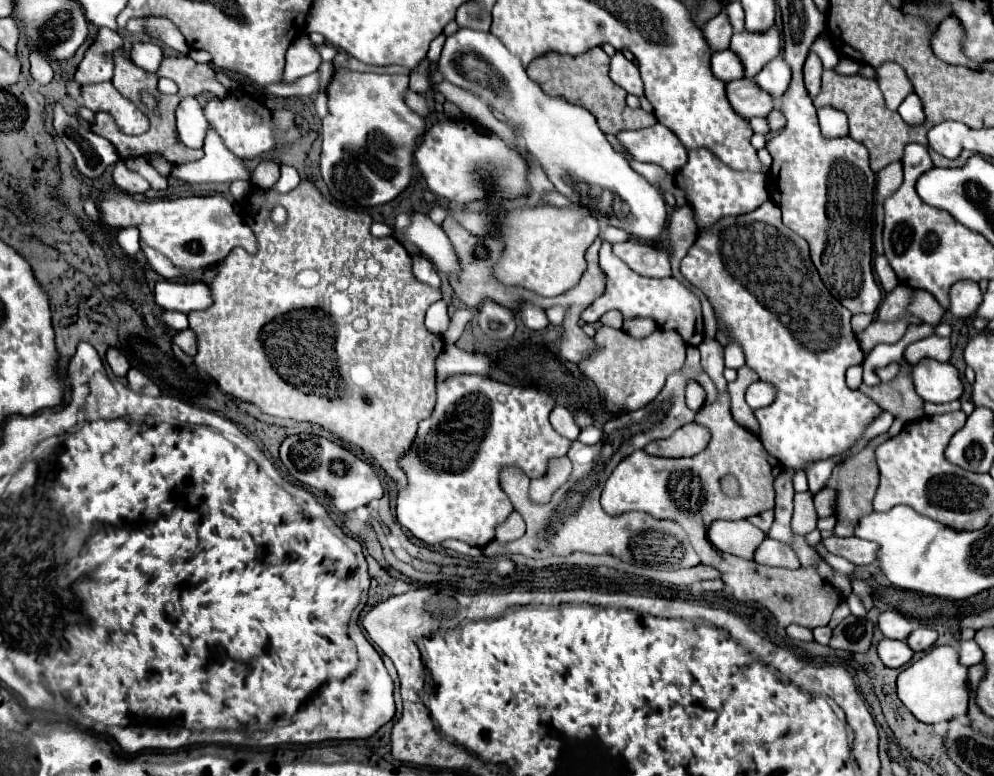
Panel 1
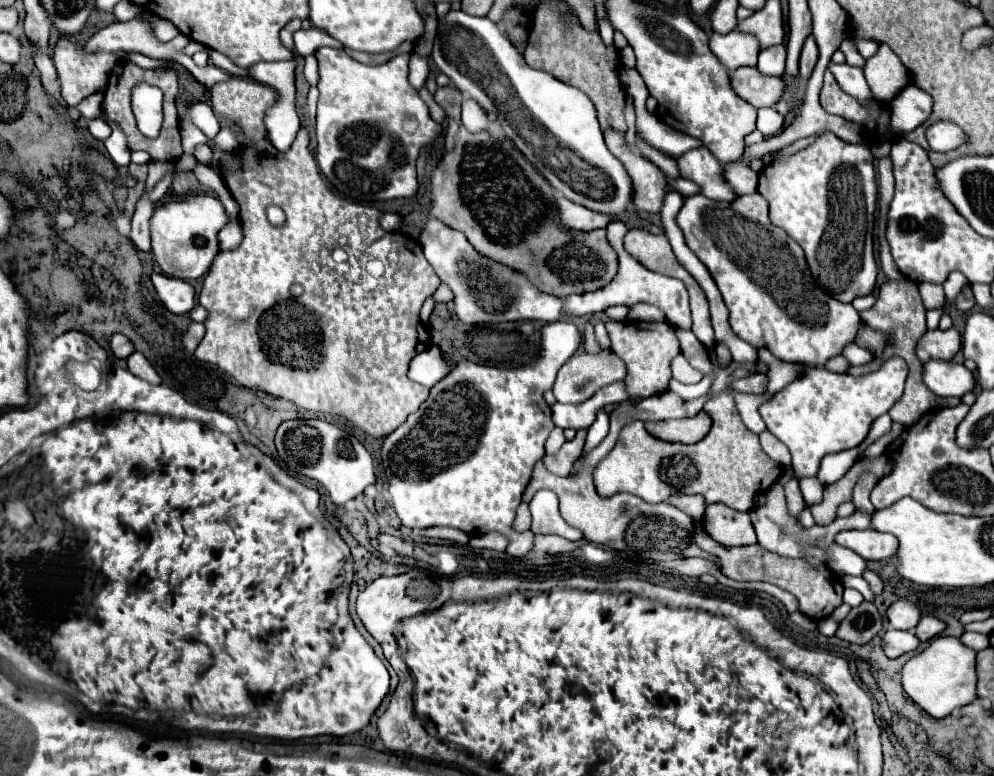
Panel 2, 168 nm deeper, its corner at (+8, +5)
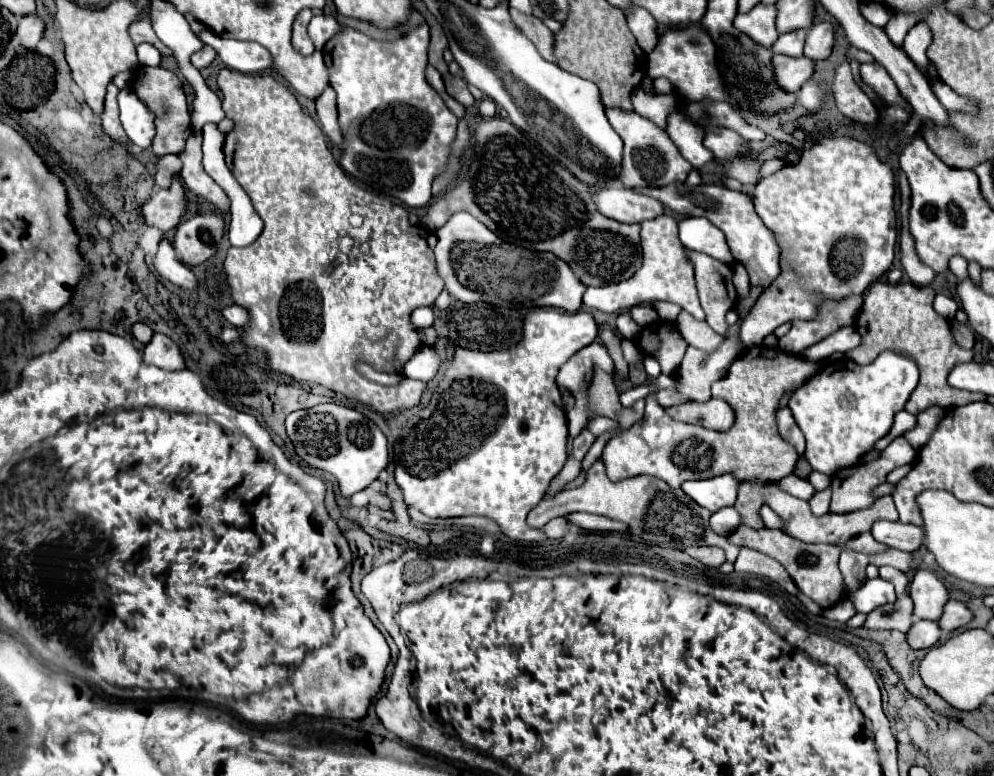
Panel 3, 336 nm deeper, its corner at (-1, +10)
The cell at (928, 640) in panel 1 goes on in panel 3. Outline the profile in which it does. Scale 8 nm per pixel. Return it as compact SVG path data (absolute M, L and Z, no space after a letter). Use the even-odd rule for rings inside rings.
M948 600L944 606L944 614L938 620L938 624L942 626L942 630L952 632L958 630L962 626L966 626L972 620L972 612L958 600Z

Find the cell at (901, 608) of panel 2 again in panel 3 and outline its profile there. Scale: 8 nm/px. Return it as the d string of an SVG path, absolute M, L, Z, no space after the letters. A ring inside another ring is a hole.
M918 570L910 584L910 596L914 600L914 616L918 620L938 620L948 600L948 590L936 574Z

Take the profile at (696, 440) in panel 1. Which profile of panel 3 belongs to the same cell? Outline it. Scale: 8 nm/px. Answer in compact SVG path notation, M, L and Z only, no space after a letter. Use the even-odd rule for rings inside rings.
M710 398L708 402L684 402L666 410L674 420L700 424L712 430L728 430L734 424L734 410L726 400Z

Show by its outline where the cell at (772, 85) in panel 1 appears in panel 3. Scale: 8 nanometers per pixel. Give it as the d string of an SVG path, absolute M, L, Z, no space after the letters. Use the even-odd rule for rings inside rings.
M800 28L794 32L786 32L786 34L780 34L780 38L772 44L772 52L796 58L796 56L802 56L804 42L806 42L806 30Z

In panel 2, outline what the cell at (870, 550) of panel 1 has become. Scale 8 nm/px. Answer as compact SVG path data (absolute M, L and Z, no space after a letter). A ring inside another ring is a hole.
M873 529L841 531L839 535L835 535L835 543L855 551L865 561L883 561L893 557L897 551L897 539L893 539L893 535Z

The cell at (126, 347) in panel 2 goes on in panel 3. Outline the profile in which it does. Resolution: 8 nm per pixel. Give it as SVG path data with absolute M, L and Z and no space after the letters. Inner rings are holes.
M138 322L138 324L134 324L134 326L132 326L132 334L134 334L134 338L136 338L136 340L140 340L142 344L148 344L148 342L152 340L152 334L154 334L154 332L152 332L152 328L150 328L150 326L146 326L146 324L140 324L140 322Z

